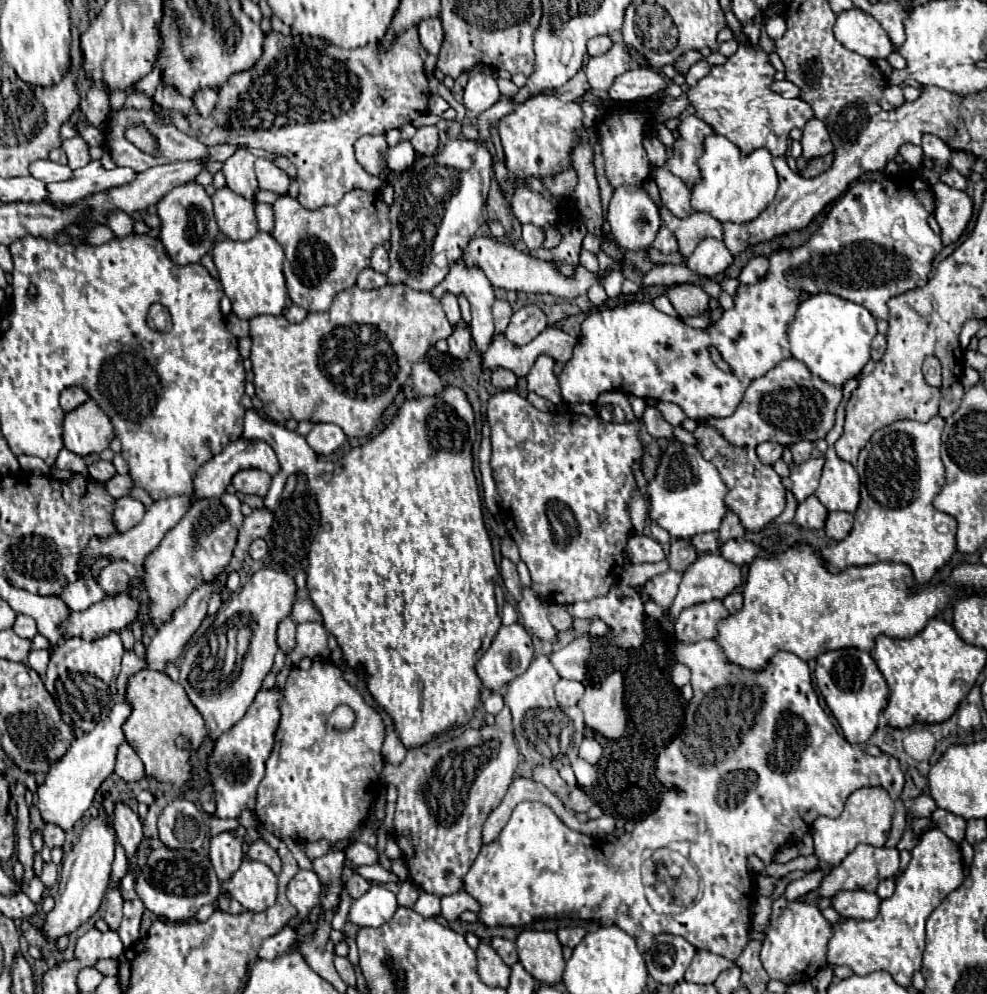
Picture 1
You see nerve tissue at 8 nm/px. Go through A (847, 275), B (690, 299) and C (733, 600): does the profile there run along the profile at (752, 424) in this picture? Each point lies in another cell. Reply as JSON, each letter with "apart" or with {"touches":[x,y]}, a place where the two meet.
{"A":{"touches":[743,393]},"B":"apart","C":"apart"}

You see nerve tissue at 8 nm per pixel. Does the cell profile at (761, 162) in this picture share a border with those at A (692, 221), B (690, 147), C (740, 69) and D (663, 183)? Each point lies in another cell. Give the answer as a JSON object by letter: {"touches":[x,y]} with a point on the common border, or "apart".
{"A":{"touches":[710,214]},"B":{"touches":[698,159]},"C":{"touches":[739,148]},"D":{"touches":[690,200]}}

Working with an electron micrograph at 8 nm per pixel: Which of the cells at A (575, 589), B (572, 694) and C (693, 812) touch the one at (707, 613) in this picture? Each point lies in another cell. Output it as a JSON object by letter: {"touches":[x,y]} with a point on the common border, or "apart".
{"A":"apart","B":"apart","C":{"touches":[696,641]}}

